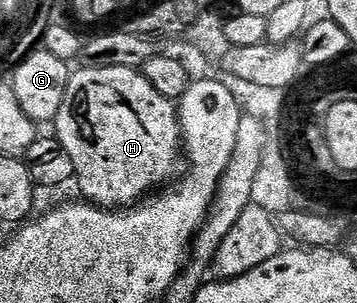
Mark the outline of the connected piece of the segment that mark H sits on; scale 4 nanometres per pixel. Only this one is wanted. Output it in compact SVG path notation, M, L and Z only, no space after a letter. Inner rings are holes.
M83 66L79 70L71 73L71 81L65 90L65 102L61 102L61 110L53 122L54 135L73 162L74 179L79 182L84 201L108 210L129 208L160 186L176 179L179 160L181 168L181 133L176 105L169 98L157 94L142 71L121 66Z

